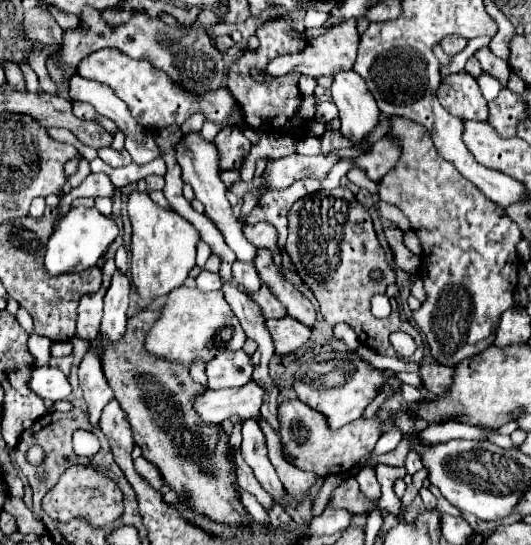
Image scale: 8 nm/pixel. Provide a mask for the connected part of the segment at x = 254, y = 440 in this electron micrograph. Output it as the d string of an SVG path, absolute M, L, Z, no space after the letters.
M249 418L242 423L241 456L243 460L253 468L255 478L261 482L263 490L273 498L273 502L281 504L285 500L285 488L281 480L275 474L275 468L271 466L267 458L267 446L265 436L258 423Z

